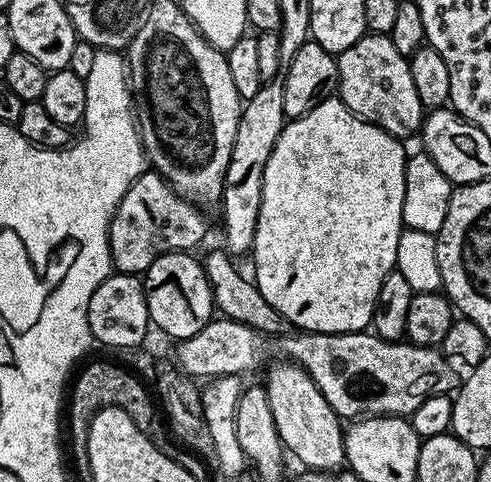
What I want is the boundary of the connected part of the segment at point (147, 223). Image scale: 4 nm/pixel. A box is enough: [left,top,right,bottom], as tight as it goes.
[109,170,207,274]

